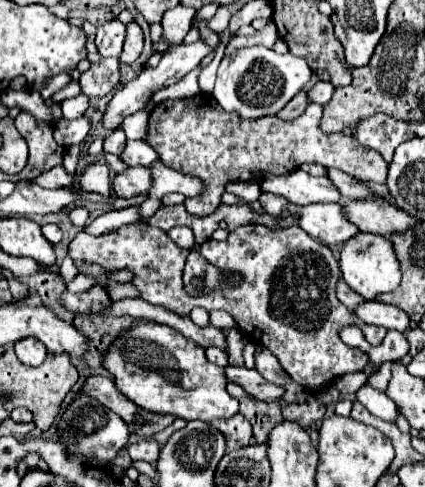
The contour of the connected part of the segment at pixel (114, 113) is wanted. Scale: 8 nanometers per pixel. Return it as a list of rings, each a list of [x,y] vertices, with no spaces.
[[[198,39],[196,43],[190,43],[190,45],[182,43],[182,45],[178,45],[178,47],[168,49],[168,51],[162,55],[158,67],[154,67],[154,69],[146,67],[136,79],[128,81],[122,89],[116,91],[114,99],[110,101],[110,105],[108,105],[106,113],[104,113],[104,127],[106,127],[106,129],[118,129],[118,127],[122,125],[124,117],[140,111],[140,109],[146,105],[146,101],[152,97],[152,93],[156,93],[156,91],[160,91],[160,89],[164,89],[164,87],[174,85],[176,81],[180,81],[180,77],[184,77],[186,73],[190,73],[192,69],[196,69],[198,63],[200,63],[206,55],[210,55],[212,51],[214,51],[214,47],[206,45],[202,39]]]

